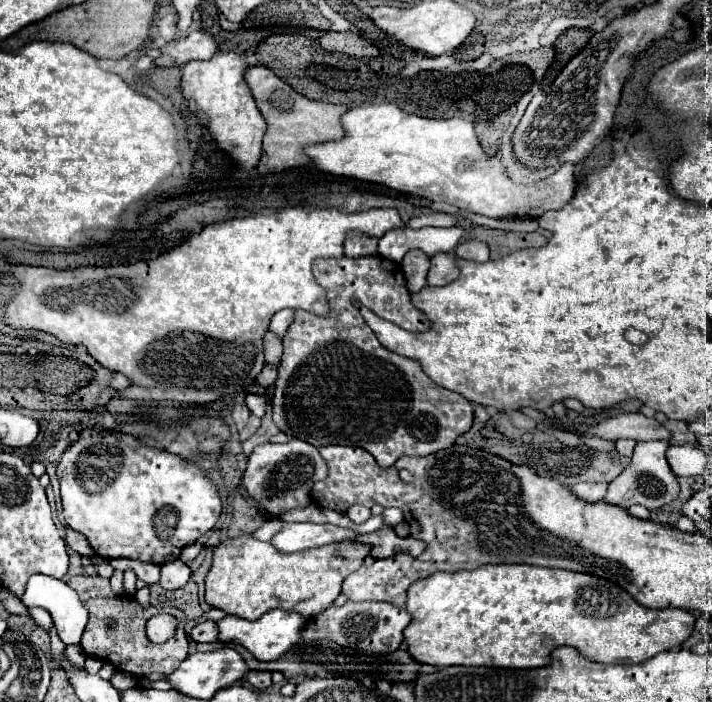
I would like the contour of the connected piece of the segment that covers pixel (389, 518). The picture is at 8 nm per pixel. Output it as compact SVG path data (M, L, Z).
M385 508L383 511L385 524L389 527L395 527L404 520L403 512L398 508Z

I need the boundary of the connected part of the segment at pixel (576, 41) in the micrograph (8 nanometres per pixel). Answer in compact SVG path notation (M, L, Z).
M569 28L565 34L561 34L555 40L555 44L553 44L553 48L555 48L555 60L553 60L551 68L549 68L549 76L551 78L557 76L557 72L561 72L563 66L585 46L587 38L591 38L591 32L579 30L579 28L575 28L575 30Z

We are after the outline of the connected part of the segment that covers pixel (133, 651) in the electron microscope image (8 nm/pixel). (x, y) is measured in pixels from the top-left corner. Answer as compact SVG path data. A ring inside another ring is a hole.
M131 596L91 598L91 600L85 602L85 606L87 606L87 612L89 612L89 622L87 622L87 630L83 632L83 638L81 638L81 648L85 650L87 656L95 656L95 658L101 658L105 662L111 662L117 670L129 672L129 674L133 674L137 678L149 676L153 672L159 672L159 674L167 676L183 662L183 658L187 658L189 640L187 640L185 628L183 628L183 624L187 620L185 620L185 616L183 616L183 612L179 608L169 608L169 606L165 606L165 608L155 608L155 606L143 608ZM157 614L171 614L179 622L173 638L169 638L163 644L153 644L145 634L145 622L151 616L157 616ZM107 618L115 620L113 628L109 628L105 624Z

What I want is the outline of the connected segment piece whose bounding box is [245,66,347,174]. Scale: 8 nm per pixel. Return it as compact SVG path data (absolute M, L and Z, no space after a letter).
M249 66L245 70L245 82L249 84L255 104L267 122L267 132L263 138L263 152L261 152L261 160L257 166L259 174L283 172L289 168L305 166L309 164L309 158L305 156L303 146L313 144L313 142L327 142L327 140L343 138L341 116L347 110L347 106L313 102L297 94L289 84L285 84L265 66Z

